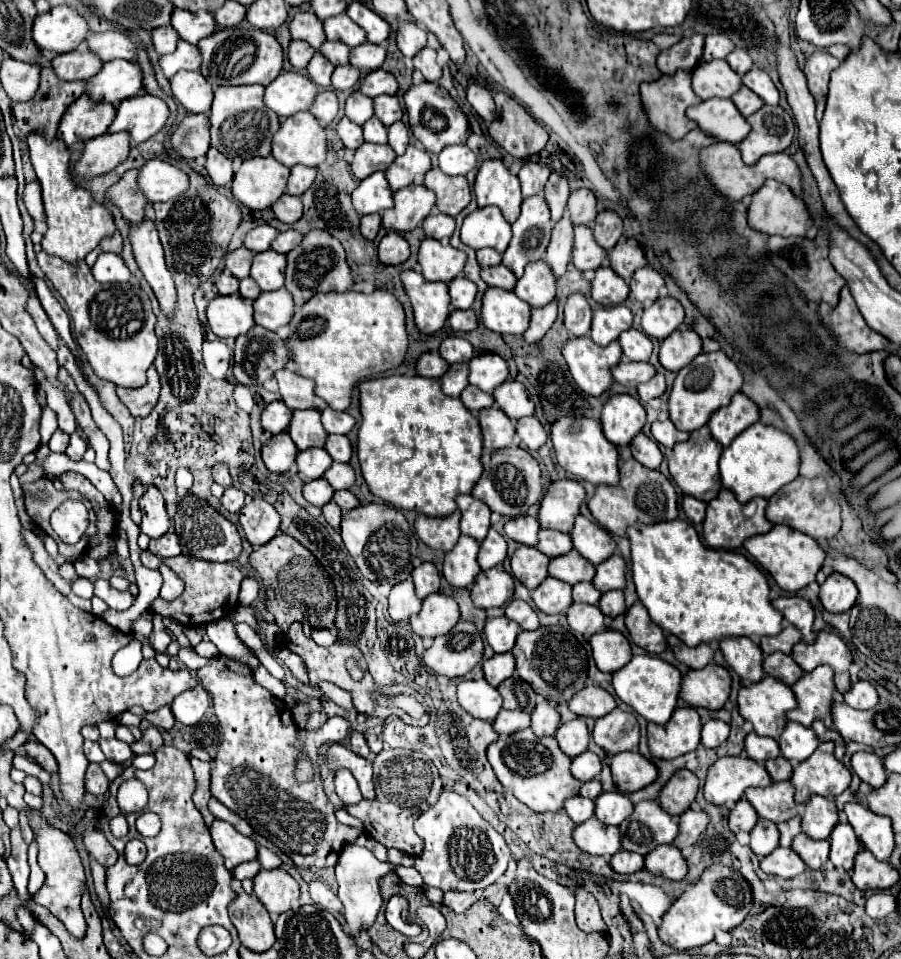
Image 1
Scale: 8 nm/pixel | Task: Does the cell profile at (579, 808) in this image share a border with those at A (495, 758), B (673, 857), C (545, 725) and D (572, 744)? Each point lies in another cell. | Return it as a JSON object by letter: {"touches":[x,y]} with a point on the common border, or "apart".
{"A":{"touches":[568,798]},"B":"apart","C":"apart","D":"apart"}

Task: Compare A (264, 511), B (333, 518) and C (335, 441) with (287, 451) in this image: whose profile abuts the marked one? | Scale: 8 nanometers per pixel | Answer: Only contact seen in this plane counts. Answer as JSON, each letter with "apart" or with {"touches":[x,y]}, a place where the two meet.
{"A":"apart","B":"apart","C":"apart"}

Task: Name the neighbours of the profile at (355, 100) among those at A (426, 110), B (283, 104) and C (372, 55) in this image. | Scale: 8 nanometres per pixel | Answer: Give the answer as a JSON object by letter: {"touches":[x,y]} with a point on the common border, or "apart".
{"A":"apart","B":"apart","C":"apart"}

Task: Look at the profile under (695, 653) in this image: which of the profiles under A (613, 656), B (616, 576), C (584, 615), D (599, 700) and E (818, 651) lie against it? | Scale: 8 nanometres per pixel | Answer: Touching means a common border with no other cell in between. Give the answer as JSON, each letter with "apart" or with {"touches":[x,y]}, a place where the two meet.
{"A":"apart","B":"apart","C":"apart","D":"apart","E":"apart"}

